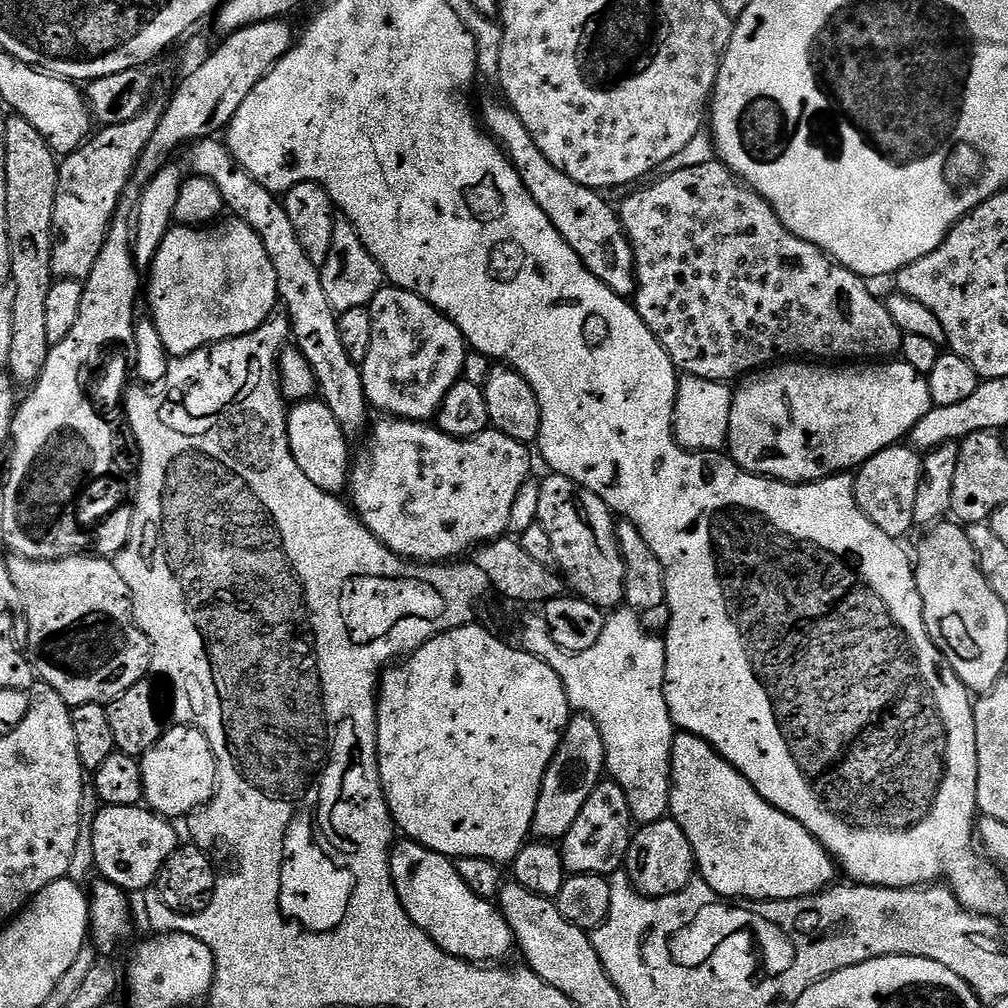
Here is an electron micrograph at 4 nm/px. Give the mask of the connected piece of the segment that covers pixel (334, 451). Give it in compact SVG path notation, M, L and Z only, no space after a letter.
M313 398L293 403L287 409L288 441L294 454L294 462L302 469L302 474L318 486L318 490L340 494L349 487L350 473L354 463L354 452L351 452L348 435L338 426L334 410L326 406L323 399Z

